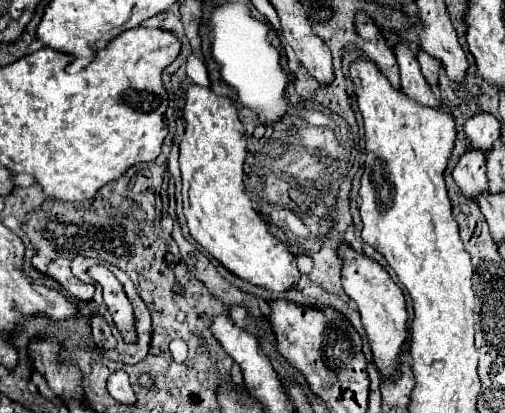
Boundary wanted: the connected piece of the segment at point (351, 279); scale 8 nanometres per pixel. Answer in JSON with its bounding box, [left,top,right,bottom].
[338,246,408,380]

